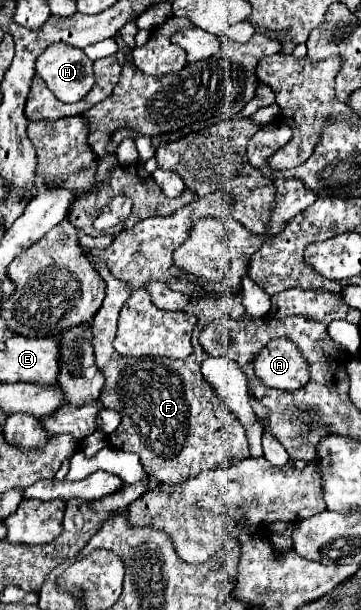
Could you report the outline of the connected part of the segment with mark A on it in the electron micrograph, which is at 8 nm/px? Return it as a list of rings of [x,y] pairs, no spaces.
[[[290,339],[272,341],[254,361],[256,375],[276,389],[300,389],[308,381],[308,363]]]

